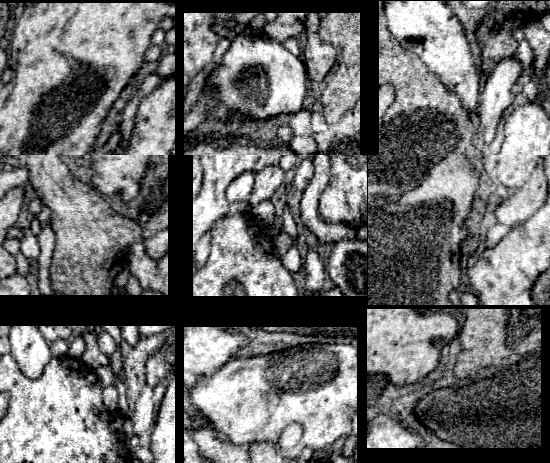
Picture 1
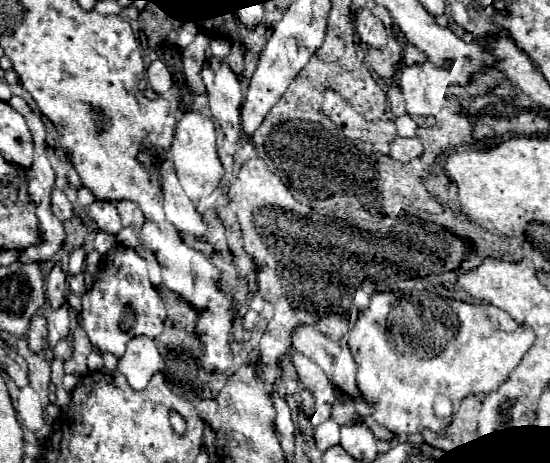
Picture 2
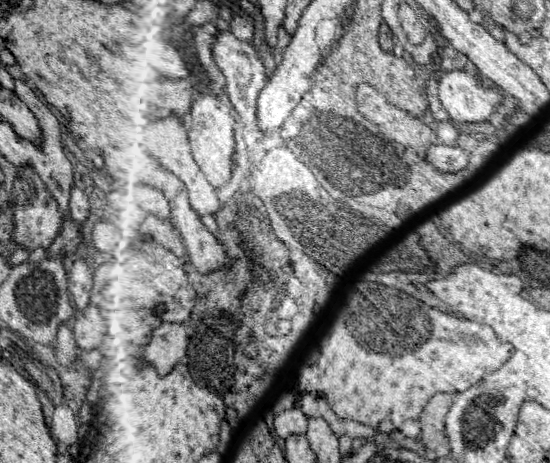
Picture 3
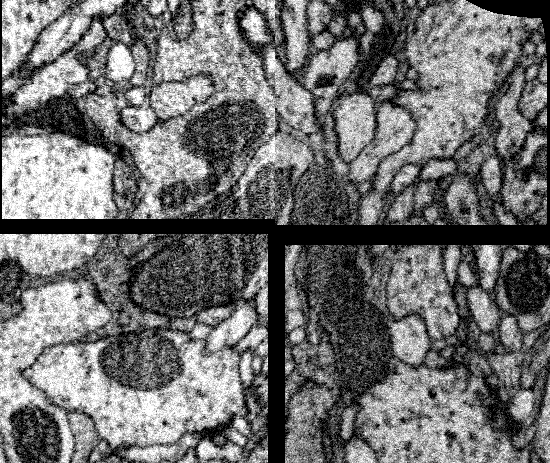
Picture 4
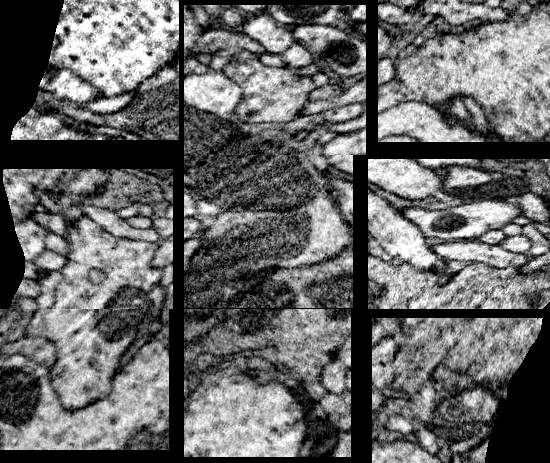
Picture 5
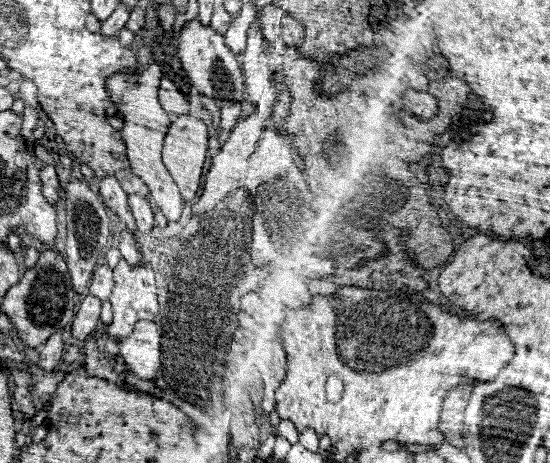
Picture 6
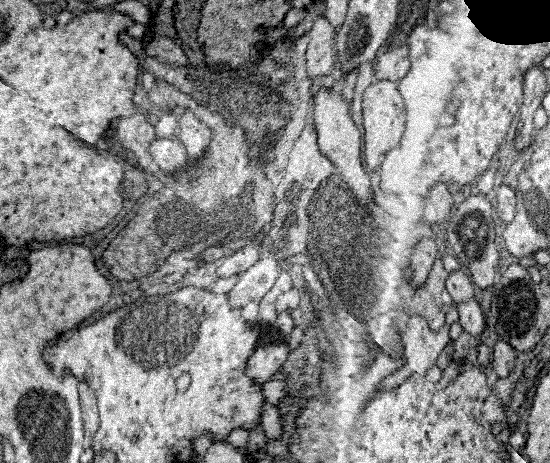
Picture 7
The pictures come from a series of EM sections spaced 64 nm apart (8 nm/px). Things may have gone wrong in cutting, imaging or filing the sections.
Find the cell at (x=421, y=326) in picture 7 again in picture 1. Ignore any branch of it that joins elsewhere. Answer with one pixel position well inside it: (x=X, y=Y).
(x=31, y=351)

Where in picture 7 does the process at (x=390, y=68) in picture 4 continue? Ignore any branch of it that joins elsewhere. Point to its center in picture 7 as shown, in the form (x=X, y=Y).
(x=392, y=66)

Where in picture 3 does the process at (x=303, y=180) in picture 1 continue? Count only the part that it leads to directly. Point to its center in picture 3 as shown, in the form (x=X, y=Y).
(x=80, y=208)

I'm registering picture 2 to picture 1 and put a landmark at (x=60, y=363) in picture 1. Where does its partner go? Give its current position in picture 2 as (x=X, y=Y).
(x=112, y=377)

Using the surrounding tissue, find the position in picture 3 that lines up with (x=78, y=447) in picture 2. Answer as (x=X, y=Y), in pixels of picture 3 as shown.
(x=112, y=458)

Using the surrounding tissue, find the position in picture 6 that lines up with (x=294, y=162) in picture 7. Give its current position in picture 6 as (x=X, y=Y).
(x=281, y=158)

